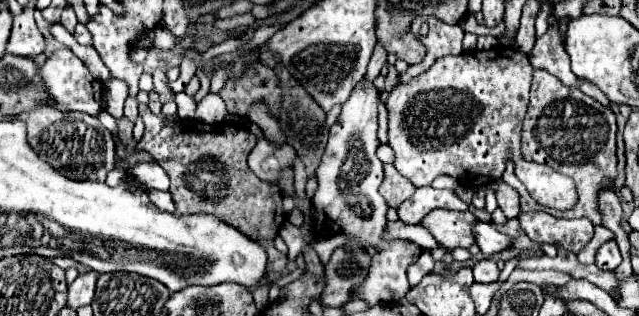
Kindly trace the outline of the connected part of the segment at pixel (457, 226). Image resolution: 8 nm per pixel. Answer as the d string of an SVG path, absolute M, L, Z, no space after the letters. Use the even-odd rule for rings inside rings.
M434 209L420 221L420 225L428 229L442 247L468 249L474 243L474 235L472 235L474 221L476 217L470 211Z

